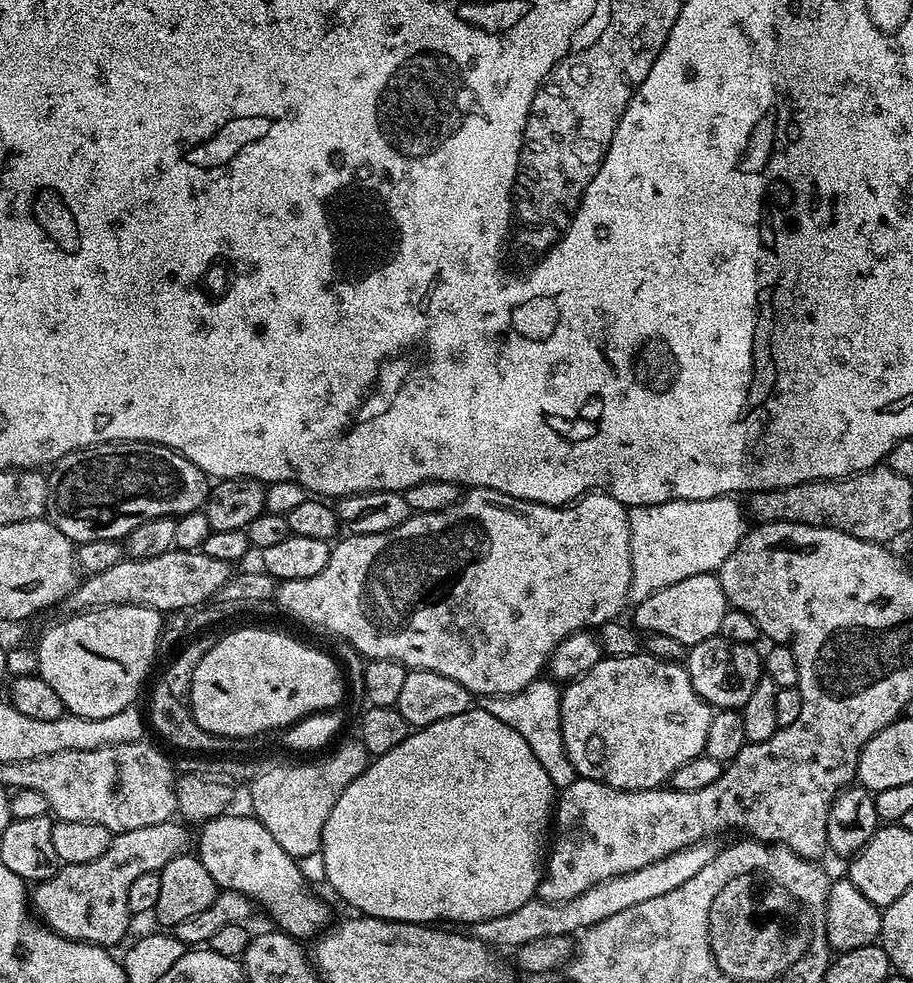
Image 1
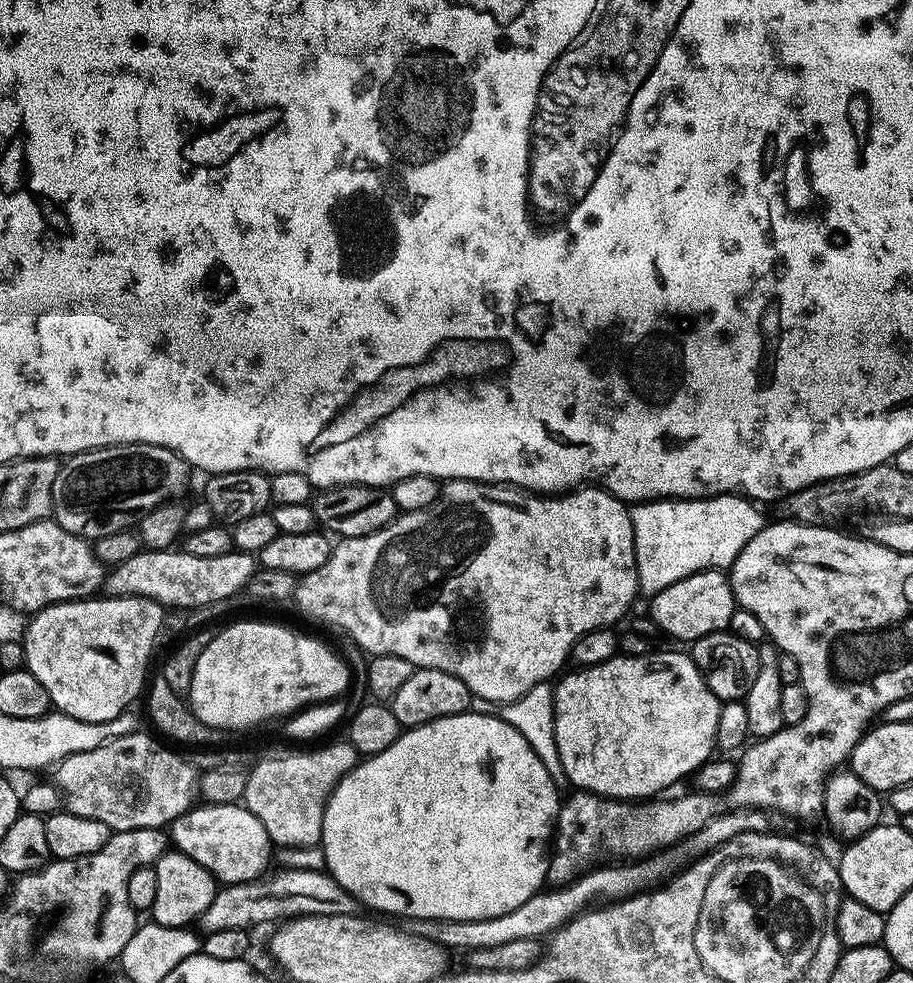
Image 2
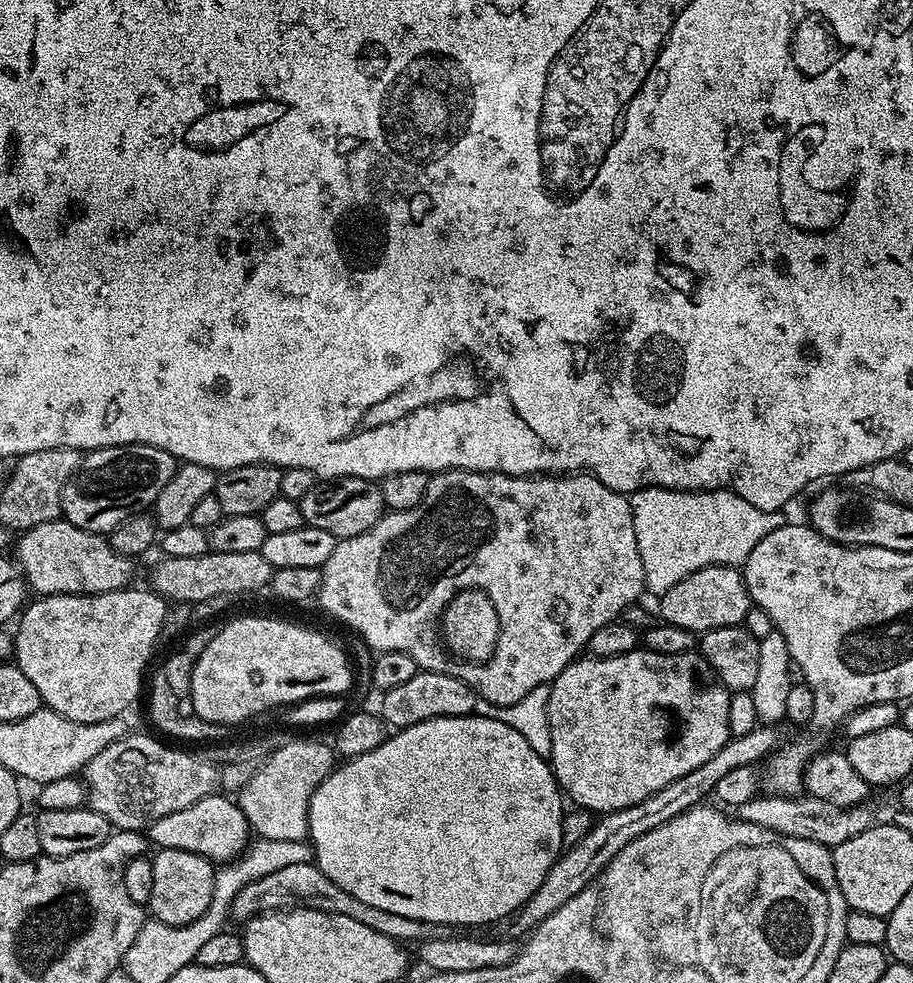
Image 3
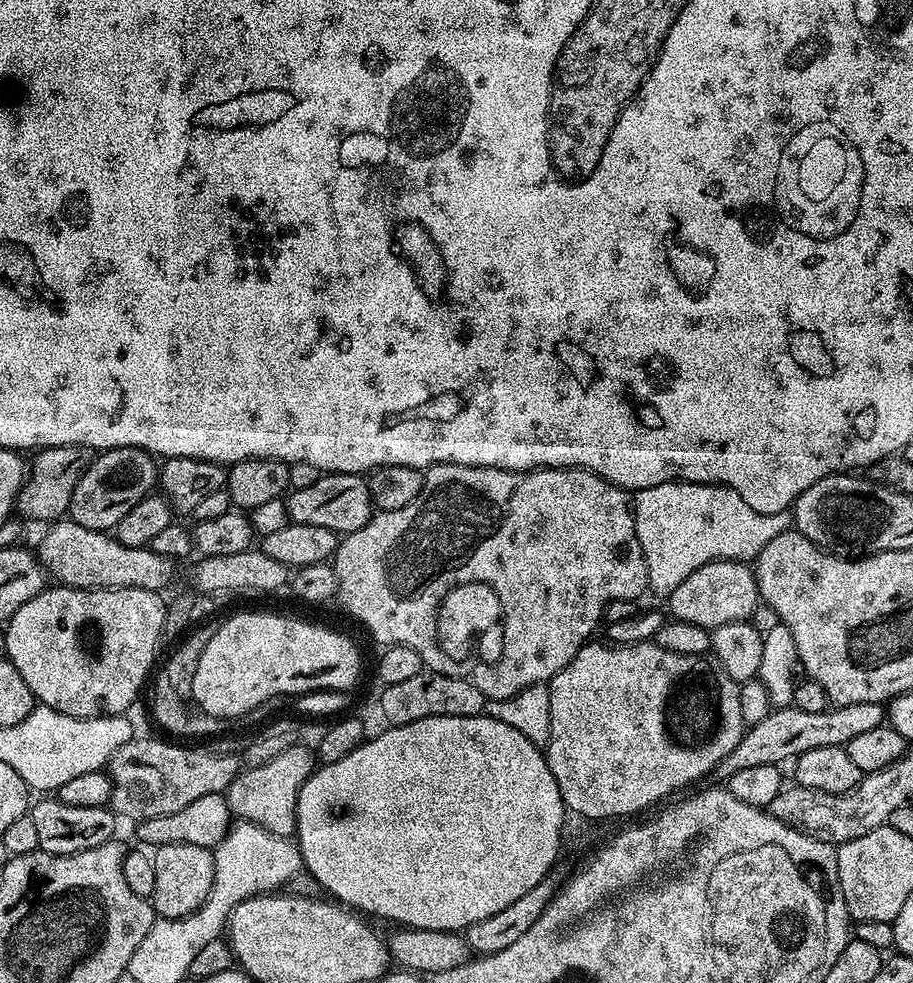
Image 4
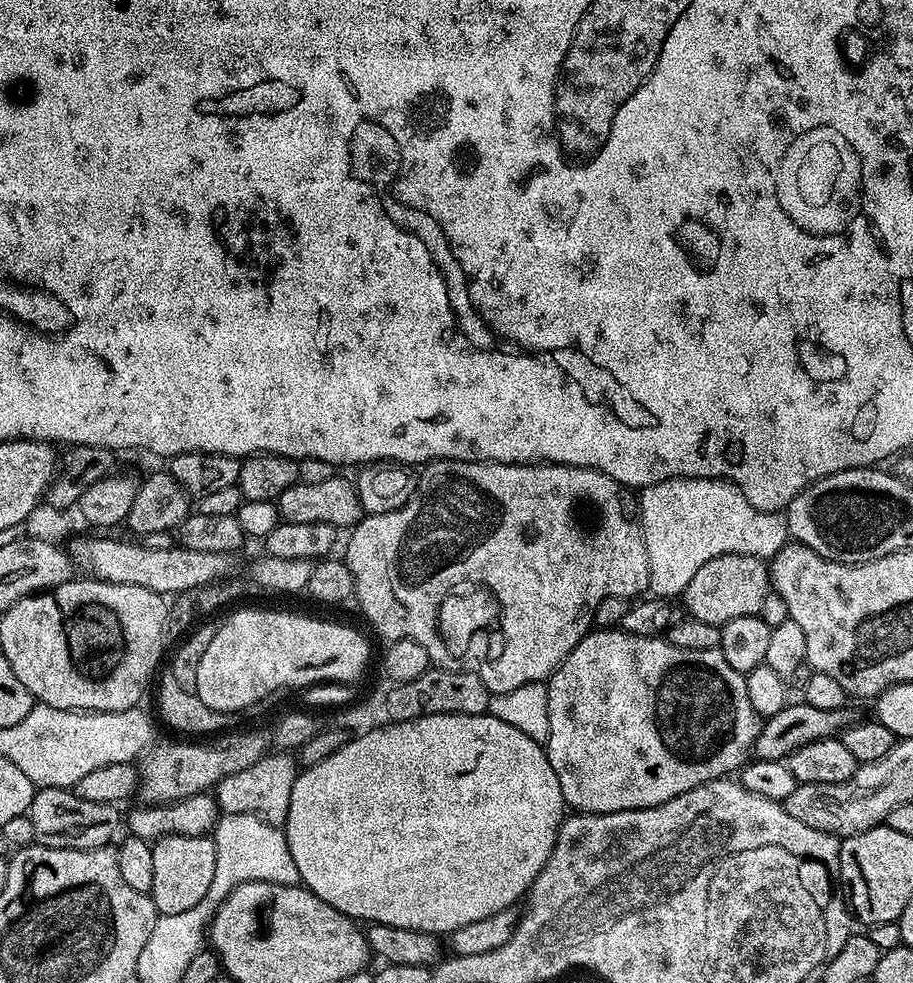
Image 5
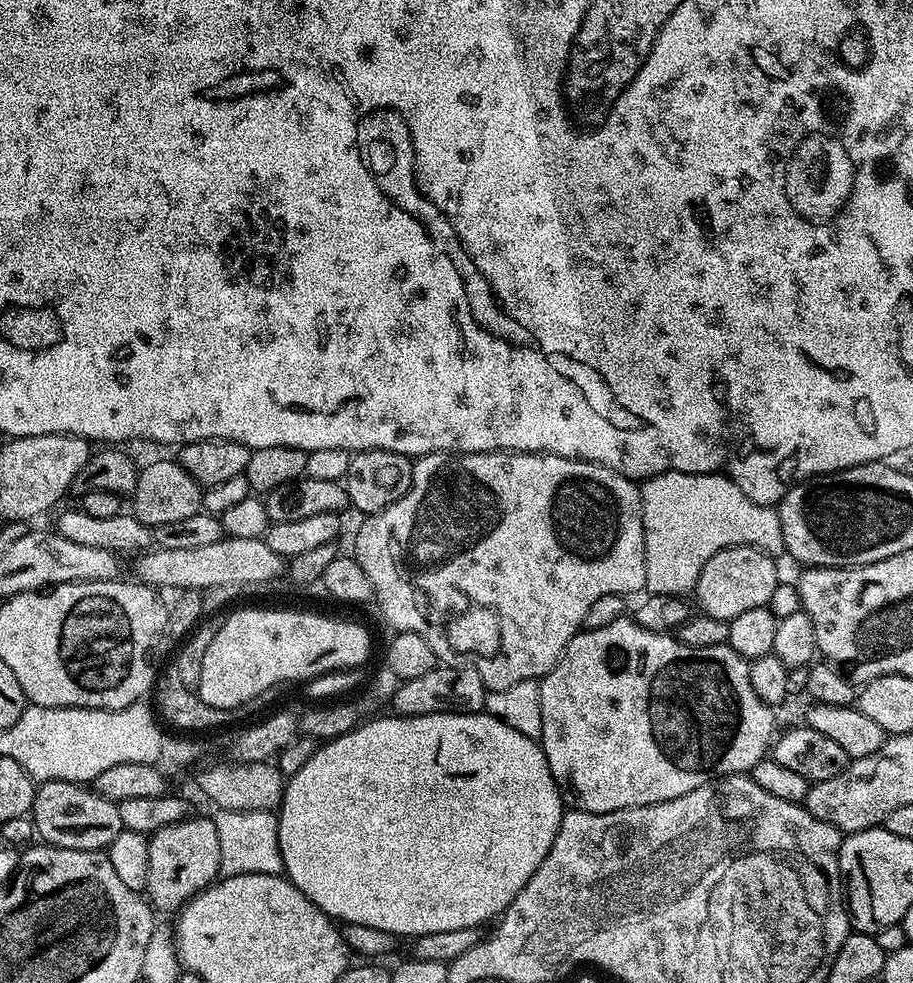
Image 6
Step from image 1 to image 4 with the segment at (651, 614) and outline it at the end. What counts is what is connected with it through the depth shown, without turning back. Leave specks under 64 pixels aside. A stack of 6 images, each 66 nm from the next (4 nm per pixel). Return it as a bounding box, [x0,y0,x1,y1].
[666,560,760,630]

